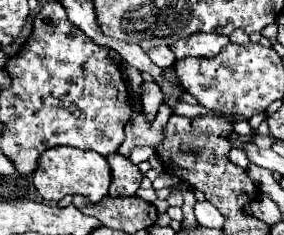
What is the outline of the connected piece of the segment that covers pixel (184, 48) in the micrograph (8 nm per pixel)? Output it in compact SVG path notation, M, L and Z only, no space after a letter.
M192 34L190 38L178 40L172 50L176 58L186 58L186 56L196 56L196 58L214 58L214 54L220 54L220 50L228 44L230 40L226 36L218 34Z

